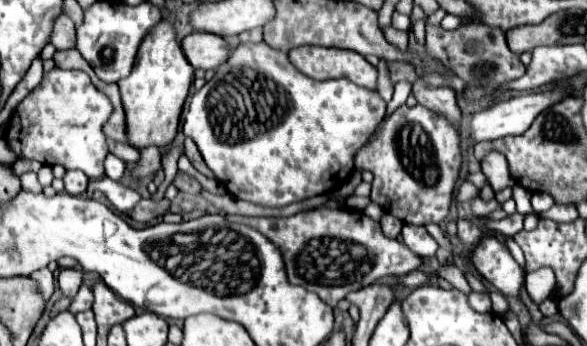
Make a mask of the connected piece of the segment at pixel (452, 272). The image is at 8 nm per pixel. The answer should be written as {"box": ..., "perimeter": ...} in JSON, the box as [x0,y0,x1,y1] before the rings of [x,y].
{"box":[440,264,472,294],"perimeter":[[[450,264],[450,266],[446,266],[446,270],[444,270],[444,266],[440,268],[440,278],[444,278],[444,280],[448,280],[454,288],[458,288],[460,292],[464,292],[464,294],[470,294],[472,292],[472,288],[470,288],[470,284],[468,284],[468,280],[464,278],[464,274],[454,266],[454,264]]]}

